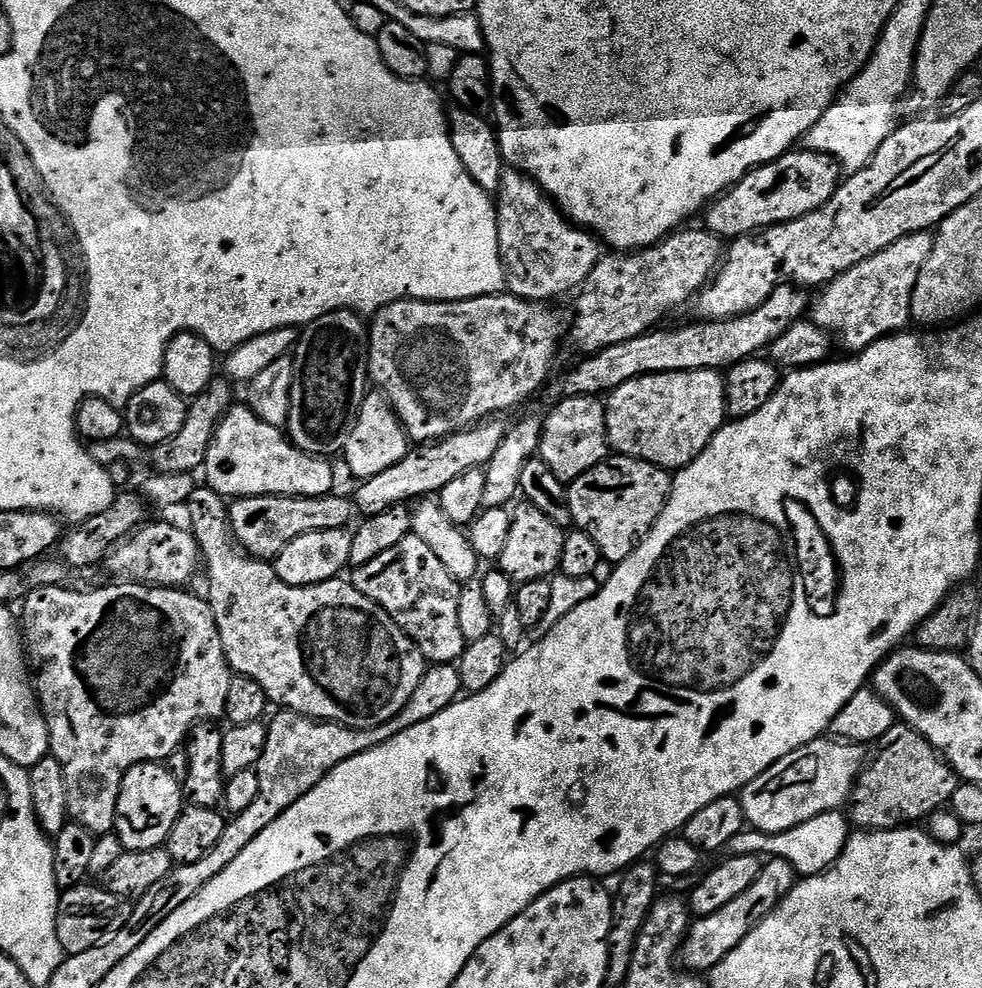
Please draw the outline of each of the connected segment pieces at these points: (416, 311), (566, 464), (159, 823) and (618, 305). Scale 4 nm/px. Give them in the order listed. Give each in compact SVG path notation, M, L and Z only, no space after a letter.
M511 294L479 296L473 300L399 300L371 317L368 328L368 375L371 383L383 391L389 404L396 411L397 418L402 422L404 432L409 441L417 445L431 444L437 440L445 440L467 428L473 428L489 418L499 417L500 412L508 412L528 400L548 380L552 372L552 363L556 360L556 351L560 348L560 316L555 307L544 302L529 302Z
M565 395L552 408L549 416L543 417L544 429L540 439L540 450L538 459L546 462L550 470L566 486L573 484L586 470L594 470L594 466L605 463L609 459L610 449L608 447L608 431L606 430L606 404L599 396L569 396Z
M163 763L139 764L122 778L114 834L130 852L163 848L168 843L170 830L174 830L174 822L178 822L178 814L185 807L184 789L174 782L174 774L170 774Z
M700 226L692 227L672 232L665 240L648 248L627 254L601 255L595 270L575 297L576 321L572 324L572 336L584 354L595 354L651 332L659 325L656 324L659 320L699 297L700 289L719 269L726 248L713 232Z

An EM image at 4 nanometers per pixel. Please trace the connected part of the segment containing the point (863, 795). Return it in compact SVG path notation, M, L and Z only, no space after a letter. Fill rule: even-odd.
M897 722L878 741L880 753L871 757L870 763L860 773L860 779L856 781L856 789L852 792L850 801L850 820L857 829L879 830L890 832L905 826L919 825L919 820L927 821L934 812L939 812L951 801L954 790L962 782L956 772L948 765L948 761L937 753L933 744L922 734L918 734L915 728L903 722Z

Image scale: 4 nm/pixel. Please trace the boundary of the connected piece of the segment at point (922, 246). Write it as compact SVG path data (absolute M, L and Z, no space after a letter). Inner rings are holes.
M931 231L898 238L898 242L886 246L874 258L866 258L866 262L843 272L821 291L824 293L817 300L815 297L810 319L832 333L848 354L861 352L882 338L905 331L912 320L914 286L922 266L926 266L926 258L930 258L933 239Z

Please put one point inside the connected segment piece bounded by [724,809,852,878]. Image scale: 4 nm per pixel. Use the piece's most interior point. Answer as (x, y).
(813, 847)

